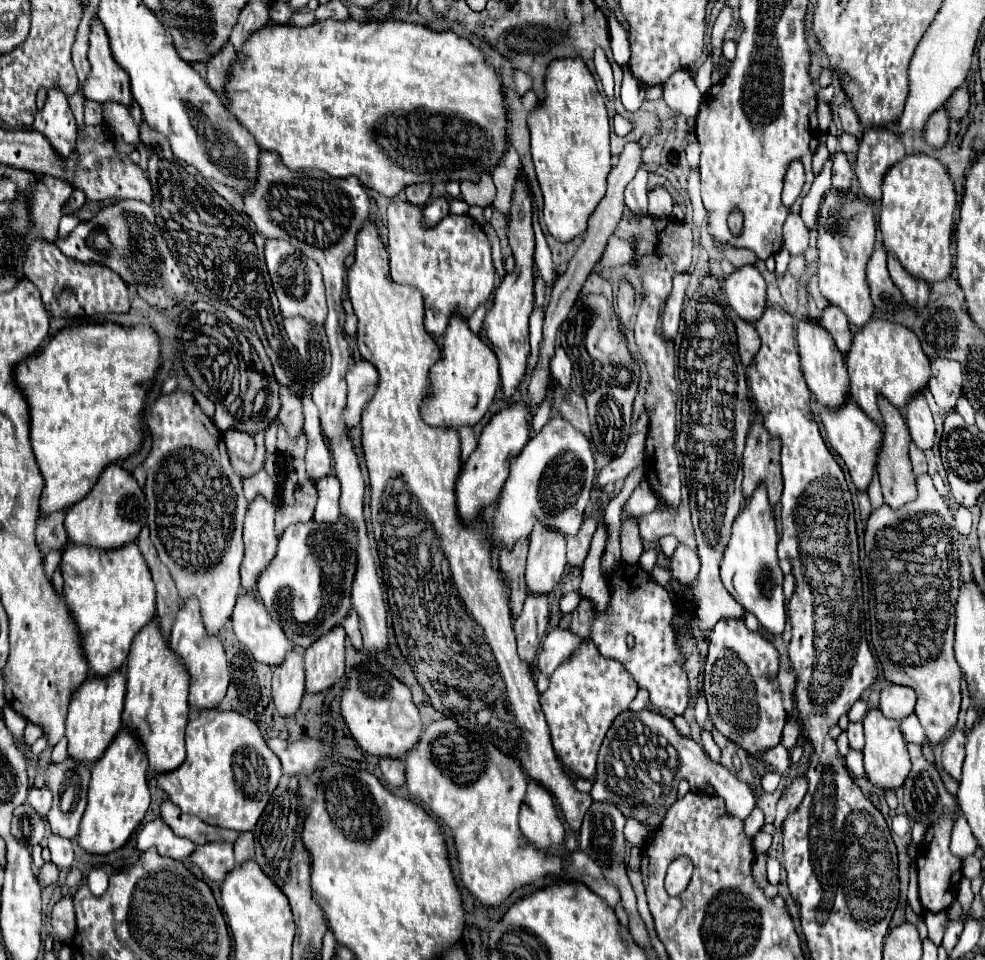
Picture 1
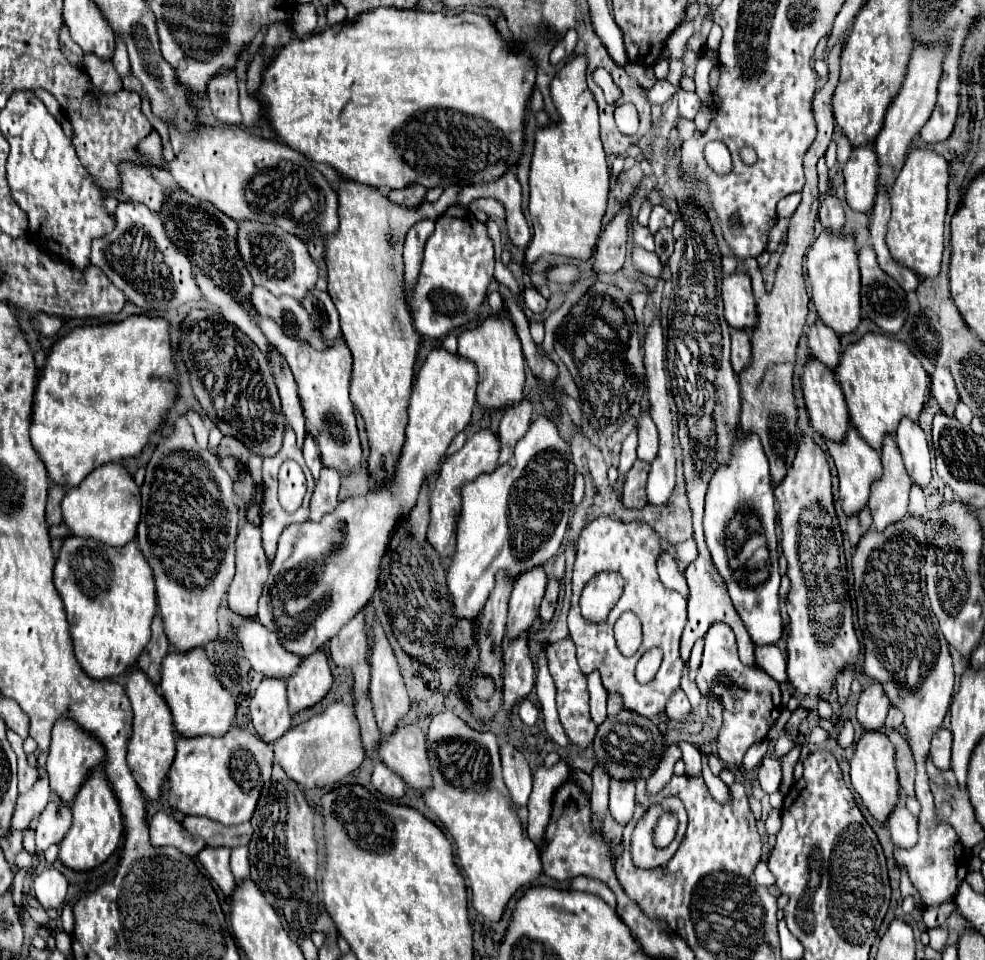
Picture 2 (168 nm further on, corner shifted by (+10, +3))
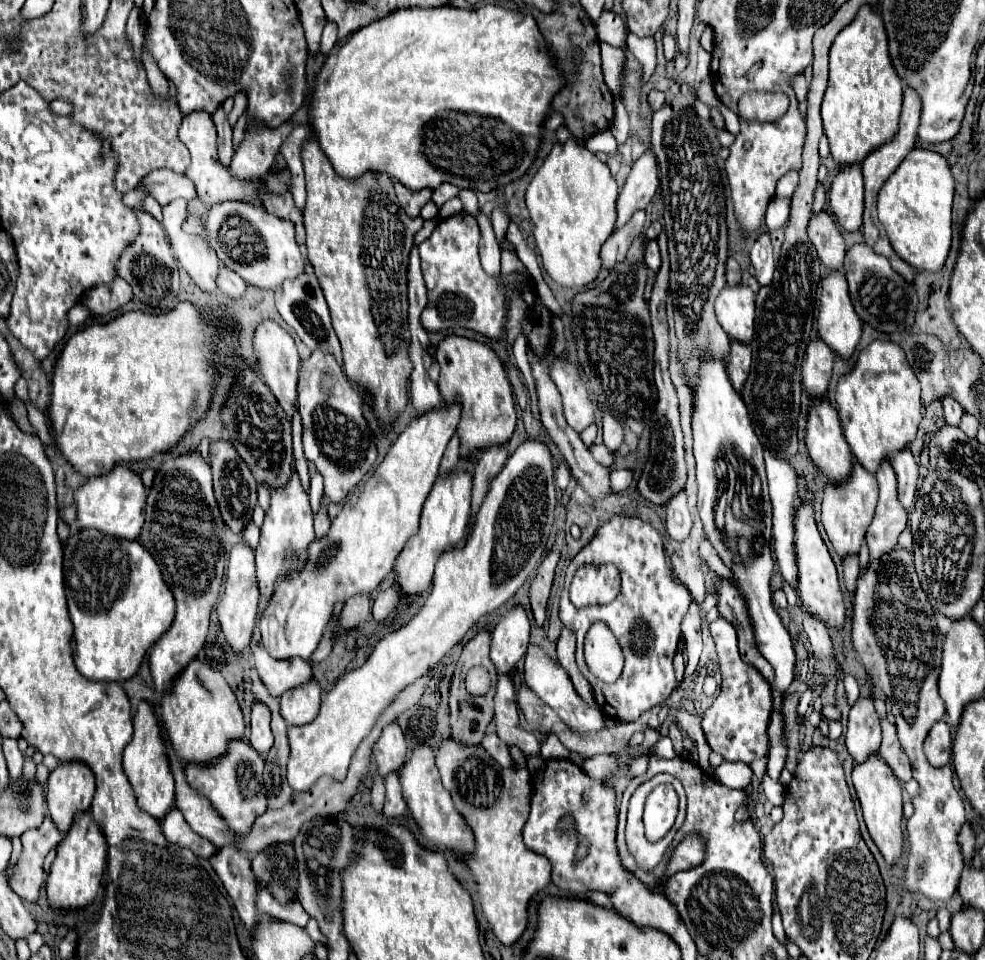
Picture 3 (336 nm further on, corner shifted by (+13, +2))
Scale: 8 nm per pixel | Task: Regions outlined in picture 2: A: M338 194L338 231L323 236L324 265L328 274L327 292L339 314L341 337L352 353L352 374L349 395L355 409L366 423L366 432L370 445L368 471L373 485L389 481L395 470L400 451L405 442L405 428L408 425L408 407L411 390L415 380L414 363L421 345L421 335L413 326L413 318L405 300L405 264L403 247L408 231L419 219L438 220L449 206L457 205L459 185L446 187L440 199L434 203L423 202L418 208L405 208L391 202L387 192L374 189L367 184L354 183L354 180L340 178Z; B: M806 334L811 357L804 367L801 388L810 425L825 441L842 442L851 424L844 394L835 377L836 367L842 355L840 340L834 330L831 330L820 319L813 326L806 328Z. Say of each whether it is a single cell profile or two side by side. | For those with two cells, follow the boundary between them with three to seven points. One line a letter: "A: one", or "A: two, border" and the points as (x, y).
A: one
B: two, border (810, 357), (818, 359), (834, 371)

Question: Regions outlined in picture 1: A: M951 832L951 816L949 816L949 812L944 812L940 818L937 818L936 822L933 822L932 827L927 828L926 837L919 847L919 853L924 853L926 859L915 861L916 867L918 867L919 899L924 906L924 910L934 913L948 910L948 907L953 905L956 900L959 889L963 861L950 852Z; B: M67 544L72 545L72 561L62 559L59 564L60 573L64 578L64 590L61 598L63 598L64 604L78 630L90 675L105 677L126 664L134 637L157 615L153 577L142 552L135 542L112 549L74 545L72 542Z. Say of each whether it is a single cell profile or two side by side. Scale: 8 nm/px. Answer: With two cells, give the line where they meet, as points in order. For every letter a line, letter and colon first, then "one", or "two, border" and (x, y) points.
A: one
B: one

